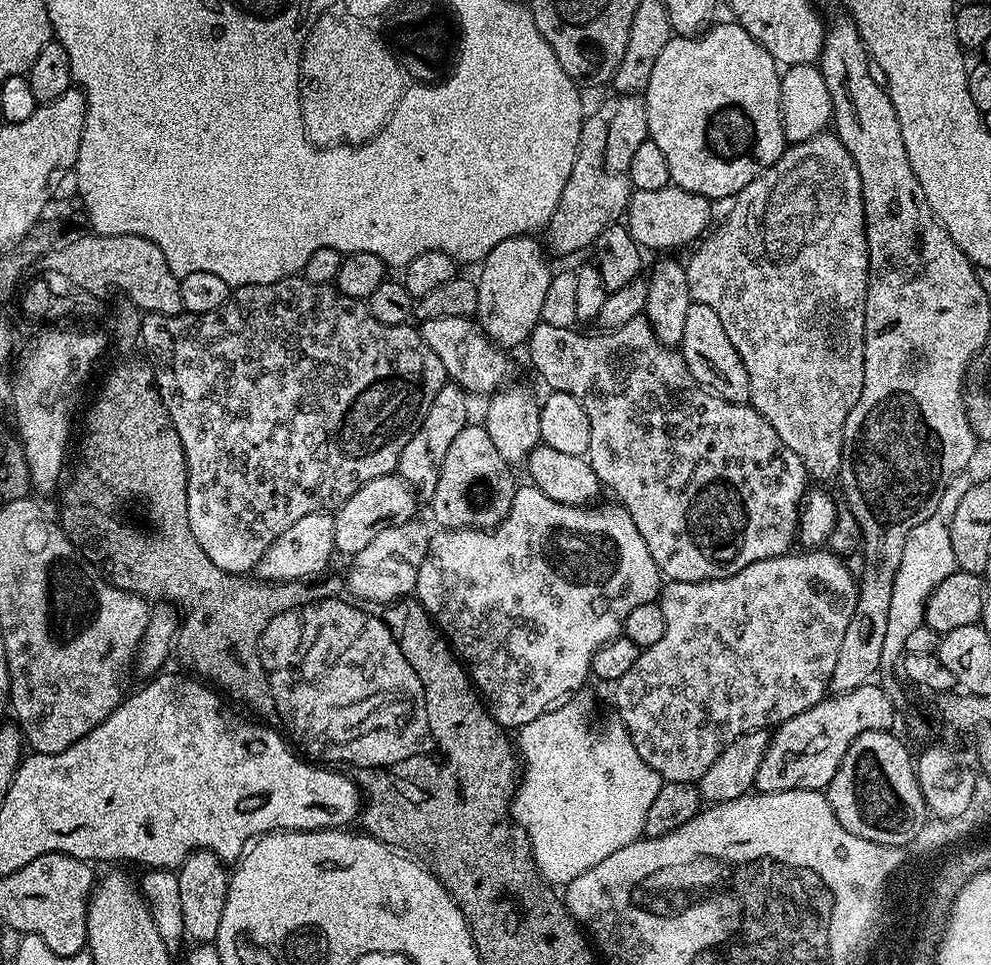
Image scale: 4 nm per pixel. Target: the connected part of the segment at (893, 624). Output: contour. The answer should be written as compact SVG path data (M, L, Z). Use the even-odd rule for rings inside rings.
M971 475L956 476L954 482L942 494L938 502L938 510L926 518L926 522L918 522L914 530L910 530L910 538L906 538L906 550L902 550L902 566L898 566L898 578L894 578L894 594L890 594L890 619L886 622L886 639L882 646L880 667L886 673L897 671L908 635L918 626L925 623L924 611L932 592L954 571L957 571L954 549L950 542L950 522L954 522L954 510L958 510L958 502L962 502L962 494L970 490L974 483Z

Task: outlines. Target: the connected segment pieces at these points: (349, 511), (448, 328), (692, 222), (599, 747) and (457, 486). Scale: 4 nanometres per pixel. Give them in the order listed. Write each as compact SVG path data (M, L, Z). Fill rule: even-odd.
M399 474L374 478L370 482L366 482L366 486L359 488L353 496L346 498L344 504L335 509L334 542L336 543L336 552L340 554L345 552L345 557L348 558L355 556L358 550L370 546L370 542L374 542L374 538L378 538L378 534L382 534L382 530L390 530L390 526L402 526L407 520L413 519L417 515L416 504L418 505L416 493Z
M473 317L436 318L421 321L423 340L441 358L449 379L467 393L489 395L505 387L514 374L514 362L505 349L492 343Z
M675 186L662 190L635 190L628 200L626 227L641 249L684 248L687 244L695 245L709 231L712 208L713 201L707 200L702 194Z
M581 690L571 698L565 699L559 706L551 708L549 712L543 712L534 722L518 729L520 744L518 740L518 756L522 761L523 772L518 780L516 795L512 798L512 817L517 824L521 824L526 830L526 834L532 843L532 853L536 859L536 869L540 872L543 879L553 886L567 886L578 874L586 874L602 858L610 858L617 850L622 850L622 846L630 846L630 842L641 839L644 836L646 826L646 814L650 814L650 806L654 806L654 798L658 798L658 790L662 783L660 776L646 762L642 762L642 754L634 746L627 728L619 715L612 714L609 720L600 721L596 717L596 704L592 701L592 696L588 690Z
M476 422L454 438L453 445L446 452L446 462L442 462L442 474L438 478L438 490L434 490L430 507L432 516L441 529L446 528L487 528L501 524L510 514L518 481L512 477L513 465L498 454L490 434Z

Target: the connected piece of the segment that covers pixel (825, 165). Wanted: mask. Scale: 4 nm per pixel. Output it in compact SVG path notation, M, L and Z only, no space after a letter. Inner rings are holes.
M825 130L806 142L798 142L785 147L783 154L765 172L755 176L741 192L736 193L731 204L732 209L729 210L724 225L716 233L713 231L695 249L697 252L686 260L686 282L690 282L690 294L695 303L710 306L710 310L718 314L726 335L730 337L730 342L734 342L734 350L738 350L738 358L742 358L742 366L746 366L746 374L750 378L752 407L758 410L758 414L762 414L762 418L766 418L766 422L770 422L770 426L774 426L774 430L778 430L778 438L782 438L782 442L786 442L786 446L794 450L798 458L802 458L809 477L813 481L835 481L840 475L844 457L846 418L850 410L854 410L854 402L858 402L862 394L864 381L864 315L868 289L868 243L864 229L862 178L858 174L858 166L854 166L854 158L850 158L850 150L842 146L842 142L835 134Z

